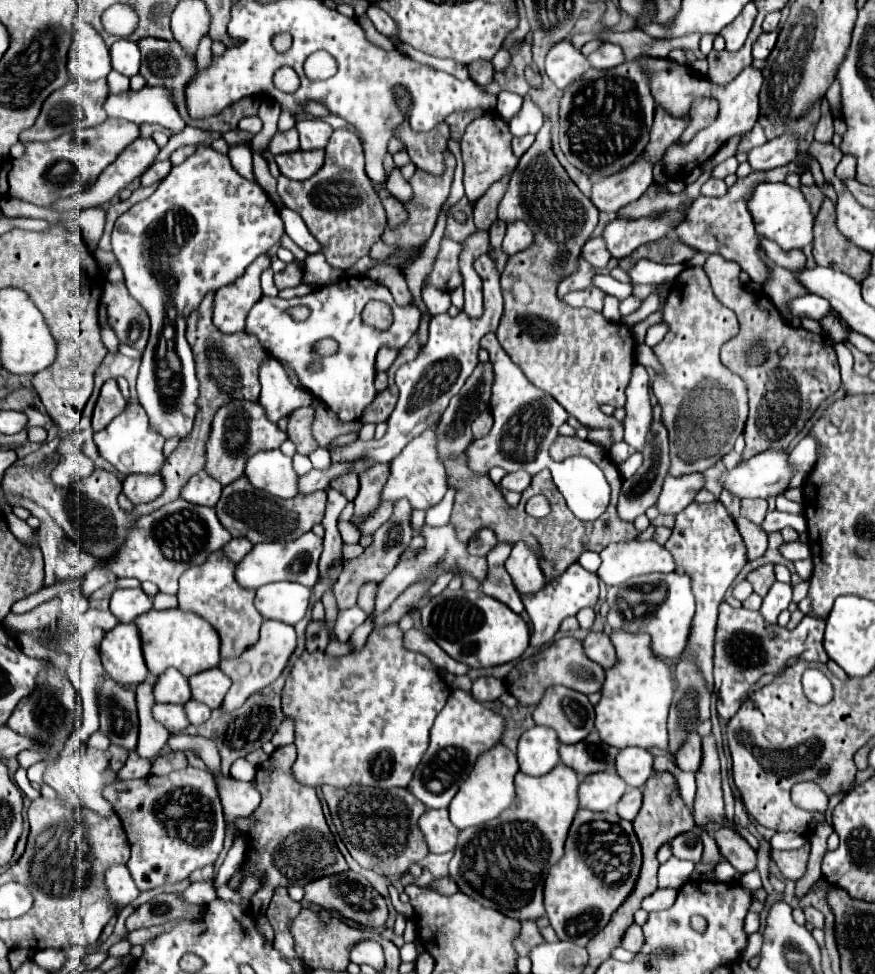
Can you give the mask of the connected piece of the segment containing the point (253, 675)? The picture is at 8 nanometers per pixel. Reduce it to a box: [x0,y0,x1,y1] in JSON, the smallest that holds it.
[220,620,296,714]

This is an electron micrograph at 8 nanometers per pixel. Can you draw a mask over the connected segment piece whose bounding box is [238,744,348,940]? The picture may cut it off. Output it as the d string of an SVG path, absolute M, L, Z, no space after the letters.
M294 744L276 748L274 754L258 766L256 772L256 788L262 794L262 802L254 814L238 820L238 828L250 832L254 836L254 850L258 852L258 864L266 868L266 888L254 896L254 912L258 912L258 920L262 920L262 932L274 938L274 930L266 920L266 908L274 890L290 888L294 884L304 886L310 880L318 880L322 876L332 876L348 870L344 856L340 854L334 836L326 824L322 802L318 798L316 788L302 786L292 774L292 764L296 758Z

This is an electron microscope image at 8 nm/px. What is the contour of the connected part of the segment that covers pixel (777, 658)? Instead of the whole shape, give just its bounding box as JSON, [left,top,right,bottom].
[714,602,828,720]

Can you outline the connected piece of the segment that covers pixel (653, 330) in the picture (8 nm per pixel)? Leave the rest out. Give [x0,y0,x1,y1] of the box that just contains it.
[644,324,666,348]

